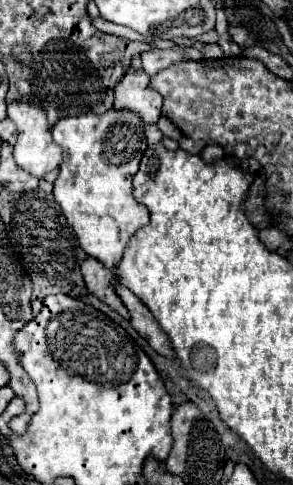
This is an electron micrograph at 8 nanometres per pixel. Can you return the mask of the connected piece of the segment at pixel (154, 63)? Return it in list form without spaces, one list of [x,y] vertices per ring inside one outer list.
[[[166,48],[166,50],[150,50],[142,54],[142,68],[146,70],[146,74],[156,76],[160,70],[168,68],[170,64],[188,60],[188,56],[178,50],[178,48]]]

